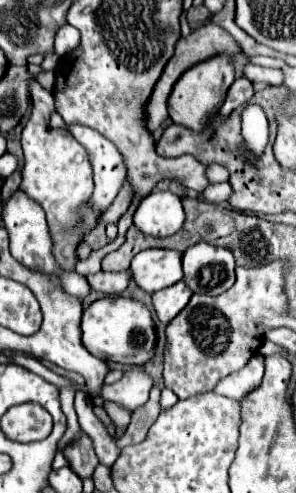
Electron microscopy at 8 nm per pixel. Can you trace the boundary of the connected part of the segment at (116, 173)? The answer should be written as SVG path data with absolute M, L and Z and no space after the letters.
M72 124L72 126L68 126L68 130L90 152L96 188L94 188L94 194L88 200L86 208L92 210L96 216L102 216L106 212L106 208L114 202L114 198L118 196L118 192L126 180L128 170L126 170L124 156L110 140L106 140L100 132L92 130L88 126Z

